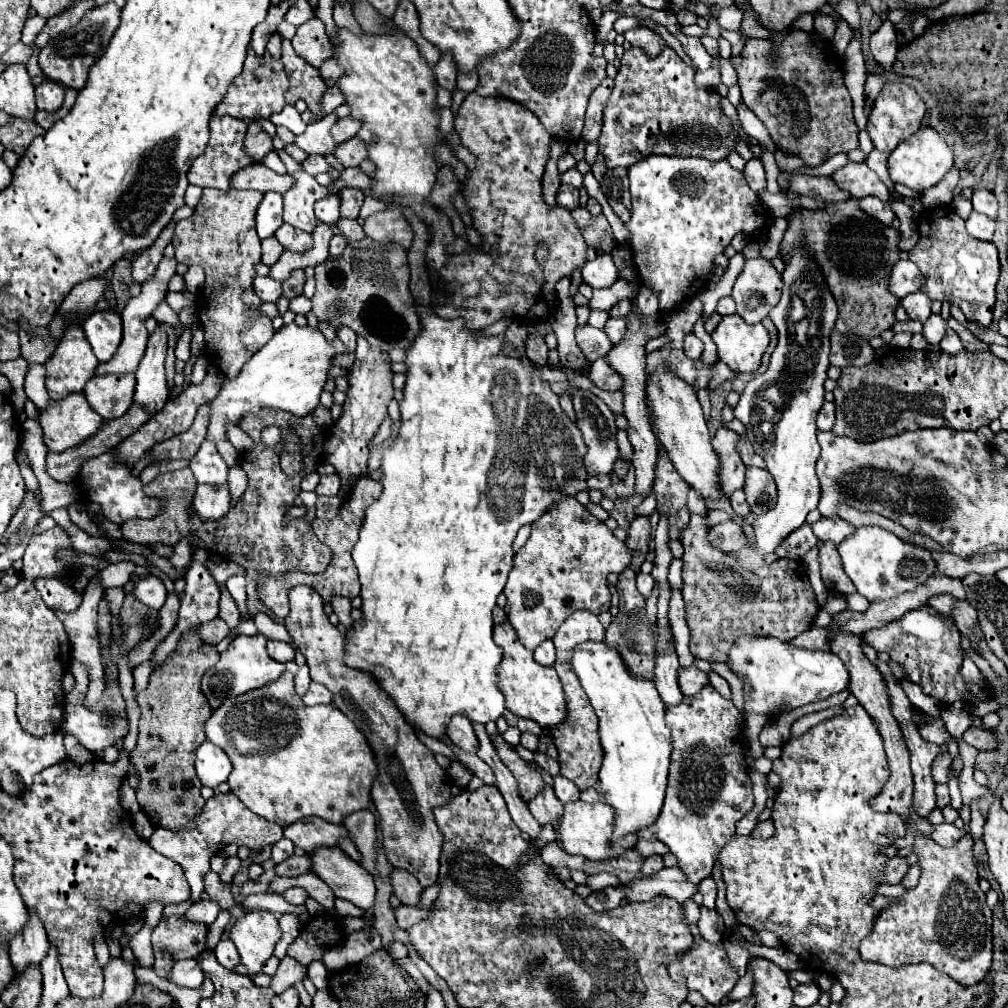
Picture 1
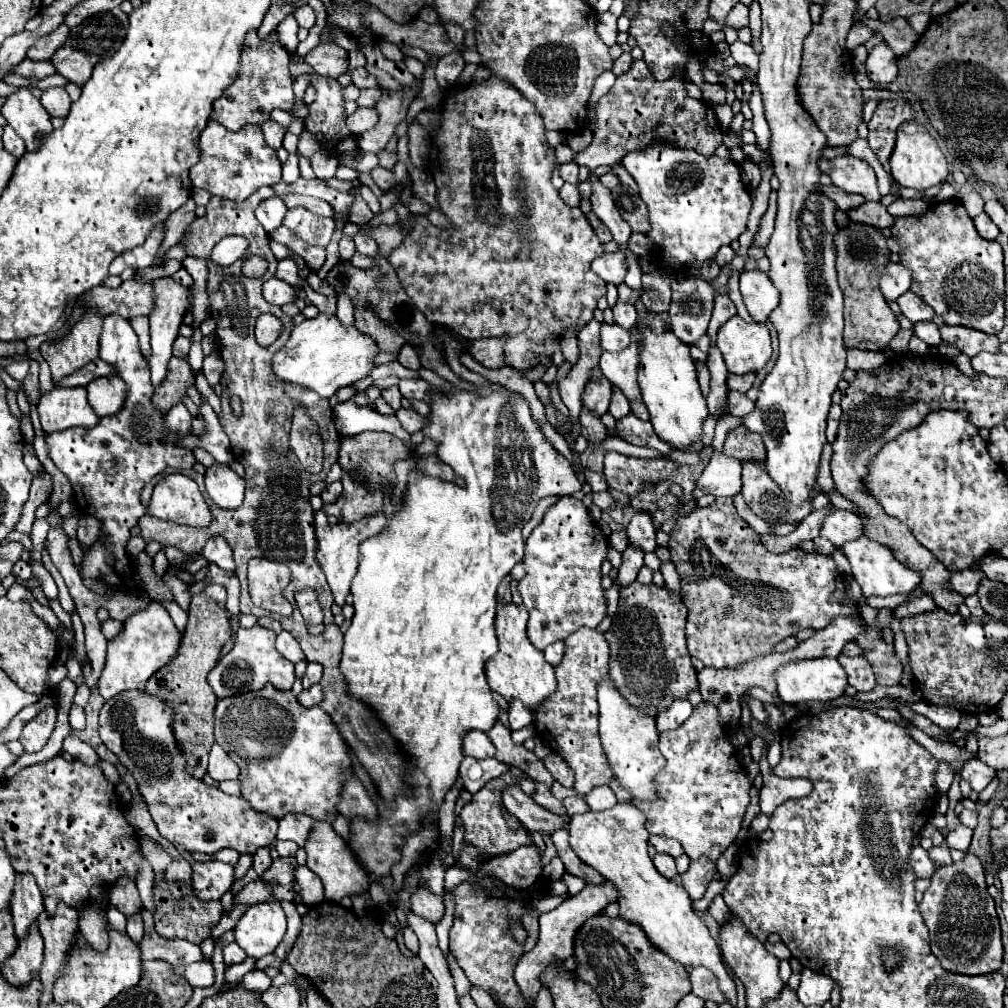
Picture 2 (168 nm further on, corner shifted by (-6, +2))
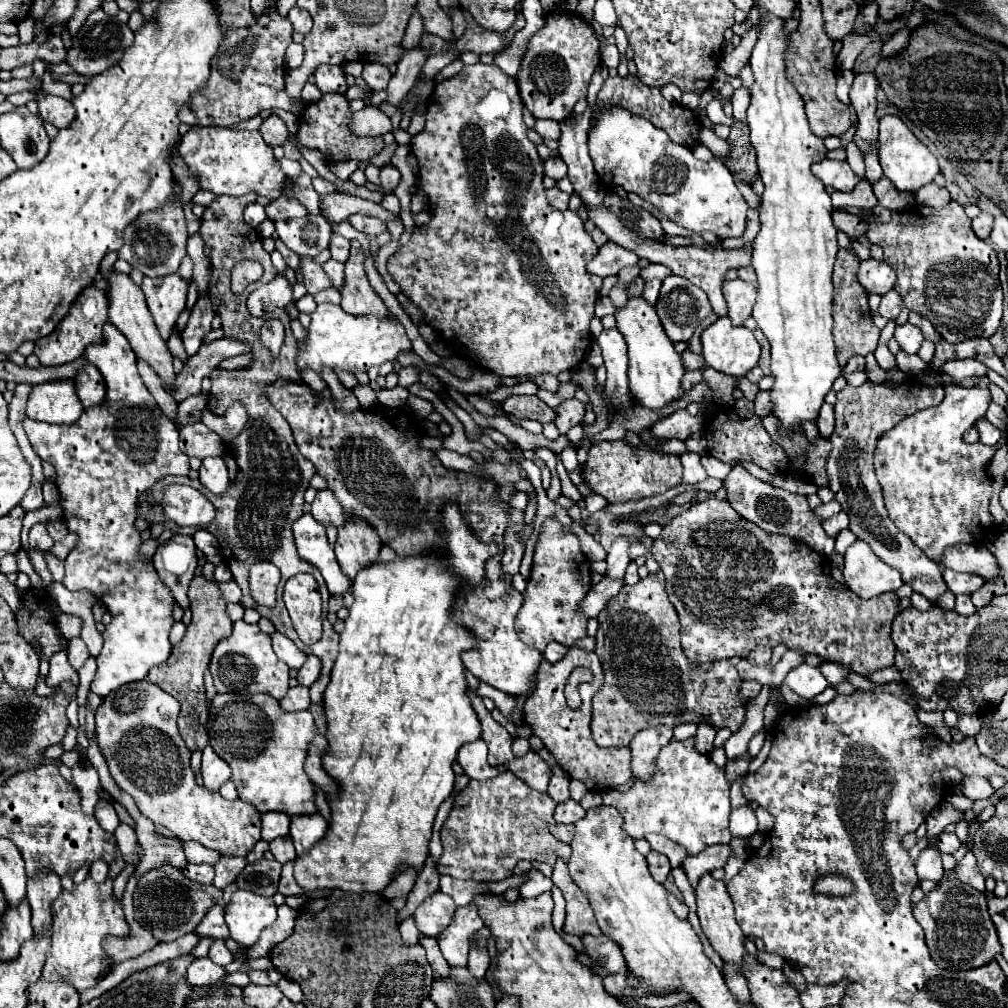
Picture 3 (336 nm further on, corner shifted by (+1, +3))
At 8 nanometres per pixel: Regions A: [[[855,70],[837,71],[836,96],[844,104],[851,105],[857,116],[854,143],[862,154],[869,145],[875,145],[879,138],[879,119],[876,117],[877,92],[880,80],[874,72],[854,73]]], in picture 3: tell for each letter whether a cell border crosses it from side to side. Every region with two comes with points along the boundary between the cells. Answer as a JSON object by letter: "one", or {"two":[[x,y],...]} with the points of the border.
{"A":{"two":[[855,74],[848,92],[851,104]]}}

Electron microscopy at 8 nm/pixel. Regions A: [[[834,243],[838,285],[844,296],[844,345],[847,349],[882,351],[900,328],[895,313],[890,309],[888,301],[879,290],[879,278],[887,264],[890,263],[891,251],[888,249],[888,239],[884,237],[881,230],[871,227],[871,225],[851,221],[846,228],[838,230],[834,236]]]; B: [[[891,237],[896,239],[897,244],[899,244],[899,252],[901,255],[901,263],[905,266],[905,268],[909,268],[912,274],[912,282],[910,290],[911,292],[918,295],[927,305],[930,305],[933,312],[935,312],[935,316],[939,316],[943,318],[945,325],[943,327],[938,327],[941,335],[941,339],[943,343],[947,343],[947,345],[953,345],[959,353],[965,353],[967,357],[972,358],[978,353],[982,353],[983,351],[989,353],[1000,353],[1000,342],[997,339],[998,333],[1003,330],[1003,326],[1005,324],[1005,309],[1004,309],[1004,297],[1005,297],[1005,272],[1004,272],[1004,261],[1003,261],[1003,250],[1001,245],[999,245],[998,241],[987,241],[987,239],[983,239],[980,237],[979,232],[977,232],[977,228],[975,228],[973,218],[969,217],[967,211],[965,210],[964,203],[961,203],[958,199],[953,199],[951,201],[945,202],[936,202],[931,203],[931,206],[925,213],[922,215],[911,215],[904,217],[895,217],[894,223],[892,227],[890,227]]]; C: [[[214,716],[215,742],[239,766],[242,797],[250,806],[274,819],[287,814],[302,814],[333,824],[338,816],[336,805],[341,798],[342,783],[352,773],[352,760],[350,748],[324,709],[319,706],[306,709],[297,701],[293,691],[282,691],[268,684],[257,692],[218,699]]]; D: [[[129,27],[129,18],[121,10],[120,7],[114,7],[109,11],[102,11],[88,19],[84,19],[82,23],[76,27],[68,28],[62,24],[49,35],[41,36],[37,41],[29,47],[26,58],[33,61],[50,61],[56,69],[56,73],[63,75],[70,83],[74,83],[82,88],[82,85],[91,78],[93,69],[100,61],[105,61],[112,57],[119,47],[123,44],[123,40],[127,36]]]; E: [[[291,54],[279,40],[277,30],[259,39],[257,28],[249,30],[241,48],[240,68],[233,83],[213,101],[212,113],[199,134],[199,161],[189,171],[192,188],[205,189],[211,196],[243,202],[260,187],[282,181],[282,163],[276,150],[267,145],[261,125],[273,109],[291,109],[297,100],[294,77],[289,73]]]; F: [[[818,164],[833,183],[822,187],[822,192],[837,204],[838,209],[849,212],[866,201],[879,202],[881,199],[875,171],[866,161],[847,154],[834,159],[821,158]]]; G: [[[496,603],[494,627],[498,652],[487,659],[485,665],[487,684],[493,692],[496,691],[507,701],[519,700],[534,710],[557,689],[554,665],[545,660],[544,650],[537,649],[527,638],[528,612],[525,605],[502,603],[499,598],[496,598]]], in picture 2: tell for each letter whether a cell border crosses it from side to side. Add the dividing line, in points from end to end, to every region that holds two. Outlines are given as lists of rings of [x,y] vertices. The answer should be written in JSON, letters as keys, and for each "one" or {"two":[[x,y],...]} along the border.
{"A":"one","B":{"two":[[945,325],[961,325],[996,336]]},"C":"one","D":{"two":[[70,28],[63,44],[49,59]]},"E":{"two":[[210,120],[215,120],[231,130],[238,130],[249,124],[260,125]]},"F":{"two":[[833,185],[835,184],[843,190],[860,194],[866,200]]},"G":"one"}

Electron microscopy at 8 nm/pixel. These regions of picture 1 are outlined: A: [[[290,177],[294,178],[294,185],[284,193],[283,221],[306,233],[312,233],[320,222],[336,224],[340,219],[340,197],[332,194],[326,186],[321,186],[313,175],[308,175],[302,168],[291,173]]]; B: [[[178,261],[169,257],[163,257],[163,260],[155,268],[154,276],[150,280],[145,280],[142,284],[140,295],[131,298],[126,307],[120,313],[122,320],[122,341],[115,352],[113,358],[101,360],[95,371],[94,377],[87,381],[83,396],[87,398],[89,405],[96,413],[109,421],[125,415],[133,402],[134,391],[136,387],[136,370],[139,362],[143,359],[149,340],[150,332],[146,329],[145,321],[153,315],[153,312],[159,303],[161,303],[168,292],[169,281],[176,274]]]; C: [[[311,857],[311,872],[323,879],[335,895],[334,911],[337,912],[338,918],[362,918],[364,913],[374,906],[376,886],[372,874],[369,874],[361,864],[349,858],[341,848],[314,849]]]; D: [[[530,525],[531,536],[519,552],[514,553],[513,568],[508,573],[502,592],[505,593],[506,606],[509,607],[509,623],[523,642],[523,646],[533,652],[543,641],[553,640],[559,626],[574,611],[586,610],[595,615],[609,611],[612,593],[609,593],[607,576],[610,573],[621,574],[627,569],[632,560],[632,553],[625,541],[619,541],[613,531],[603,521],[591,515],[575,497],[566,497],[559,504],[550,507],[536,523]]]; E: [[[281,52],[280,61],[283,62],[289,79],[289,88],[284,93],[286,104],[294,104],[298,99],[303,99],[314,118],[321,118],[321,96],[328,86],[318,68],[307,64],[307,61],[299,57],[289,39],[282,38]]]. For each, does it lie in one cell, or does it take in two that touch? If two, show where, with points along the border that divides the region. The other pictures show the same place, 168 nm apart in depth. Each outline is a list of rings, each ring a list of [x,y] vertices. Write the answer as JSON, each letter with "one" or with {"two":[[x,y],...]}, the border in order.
{"A":{"two":[[331,193],[320,198],[313,205],[314,215],[320,221]]},"B":{"two":[[133,374],[131,372],[124,372],[97,373],[95,375]]},"C":{"two":[[336,898],[348,900],[365,911]]},"D":"one","E":"one"}

